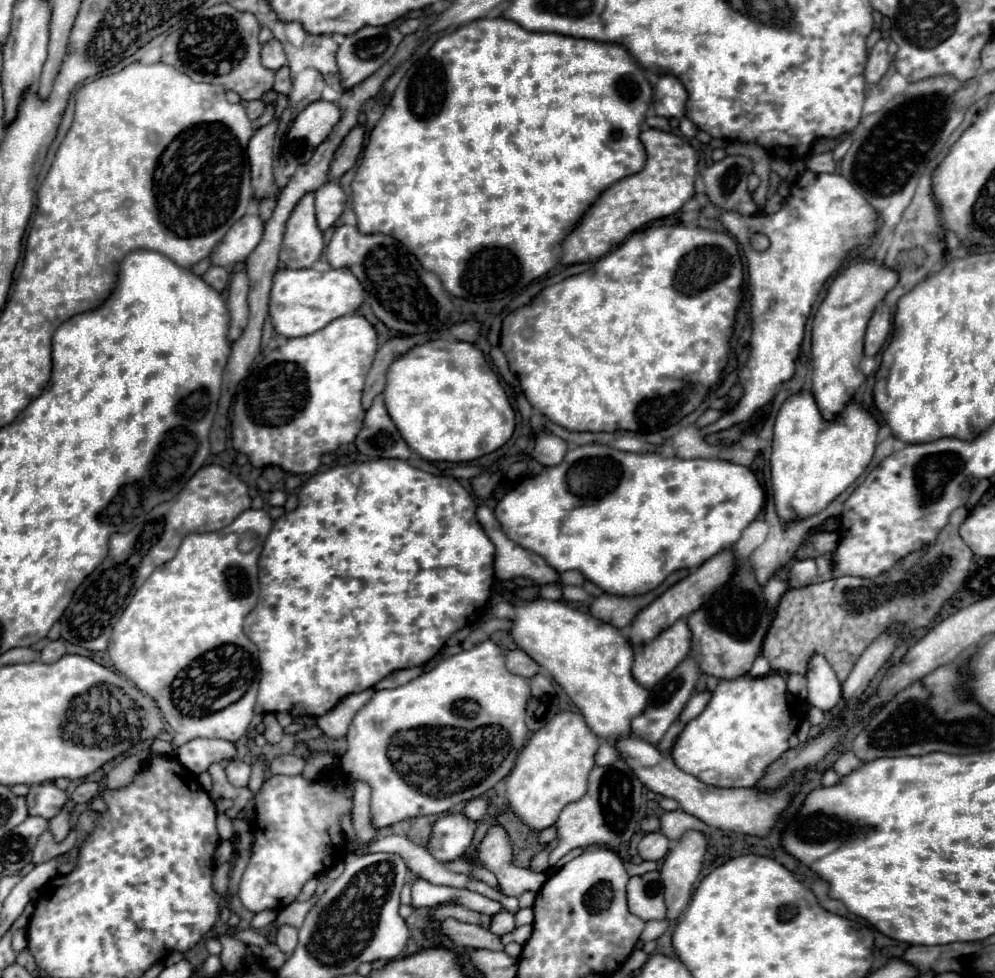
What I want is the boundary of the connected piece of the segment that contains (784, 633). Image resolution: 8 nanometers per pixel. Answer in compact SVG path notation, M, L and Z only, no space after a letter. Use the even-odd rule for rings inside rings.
M966 507L956 509L934 547L910 553L898 561L892 571L882 573L882 577L838 577L804 589L786 591L766 633L766 659L770 661L770 667L778 673L804 675L808 659L814 653L820 653L828 659L834 673L844 683L856 663L856 657L862 655L862 651L890 623L900 621L908 631L926 627L936 617L940 607L962 587L968 575L972 551L958 533L966 515Z

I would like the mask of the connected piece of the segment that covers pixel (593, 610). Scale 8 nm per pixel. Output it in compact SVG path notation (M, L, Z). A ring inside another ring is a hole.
M680 569L680 571L674 571L672 575L666 577L666 581L662 585L658 585L656 589L644 593L644 595L634 595L634 597L622 597L622 595L600 595L598 599L592 601L590 605L590 615L604 621L604 623L610 623L612 627L616 629L628 629L634 615L646 607L648 603L652 603L658 595L662 595L668 587L672 587L674 583L678 583L680 579L684 579L690 571L688 569Z

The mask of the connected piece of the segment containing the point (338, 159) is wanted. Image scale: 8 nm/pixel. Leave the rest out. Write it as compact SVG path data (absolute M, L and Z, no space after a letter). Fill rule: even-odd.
M356 125L346 135L346 139L338 147L334 161L330 165L330 177L342 177L356 163L360 151L362 151L362 143L364 143L364 131L366 131L364 125Z

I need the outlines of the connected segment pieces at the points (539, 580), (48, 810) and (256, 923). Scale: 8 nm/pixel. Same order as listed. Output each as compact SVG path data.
M480 505L476 509L476 519L496 547L494 575L498 579L526 577L532 579L536 585L548 585L560 581L560 573L552 569L540 555L516 545L502 533L500 523L486 505Z
M42 783L42 785L30 787L26 801L28 801L30 815L40 815L44 819L52 819L64 807L64 803L68 801L68 795L66 795L66 791L58 789L54 783Z
M260 911L250 921L250 927L252 929L262 929L262 927L266 927L266 925L272 923L272 917L276 917L276 911Z

